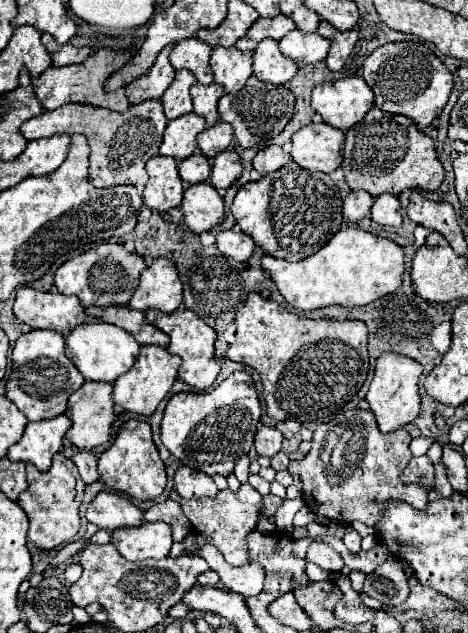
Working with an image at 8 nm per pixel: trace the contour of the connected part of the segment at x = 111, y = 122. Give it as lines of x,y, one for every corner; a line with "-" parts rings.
145,100
137,106
129,106
127,112
113,112
107,108
95,108
87,104
65,104
53,112
43,112
21,126
21,134
29,140
49,138
55,134
83,134
89,142
89,180
93,186
109,188
121,184
133,184
143,188
147,182
145,162
159,152
167,118
163,114
161,100

